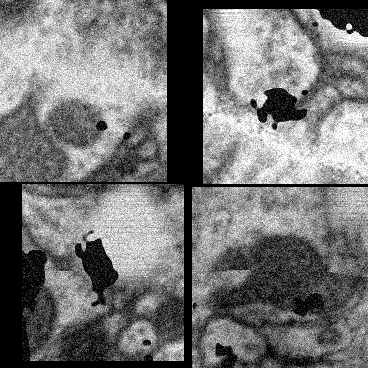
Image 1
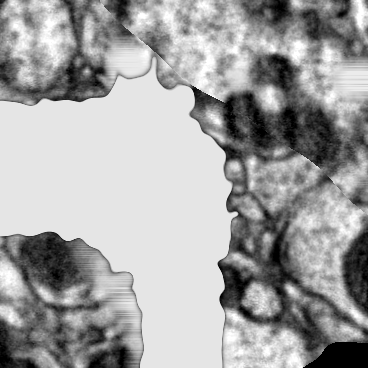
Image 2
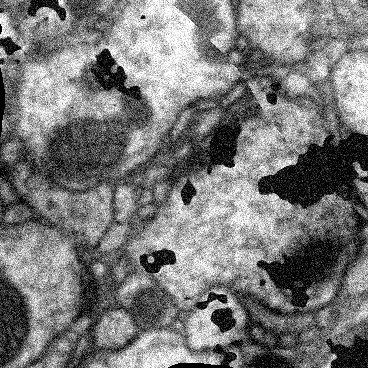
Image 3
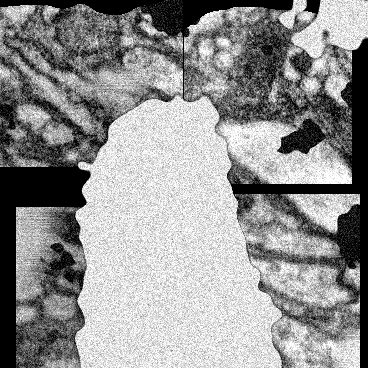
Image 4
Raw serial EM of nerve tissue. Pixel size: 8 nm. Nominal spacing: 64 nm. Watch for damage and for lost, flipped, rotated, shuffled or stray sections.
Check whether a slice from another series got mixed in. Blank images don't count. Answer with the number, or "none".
4

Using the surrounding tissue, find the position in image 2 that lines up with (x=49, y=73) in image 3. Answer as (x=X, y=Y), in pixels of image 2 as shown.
(x=318, y=59)

